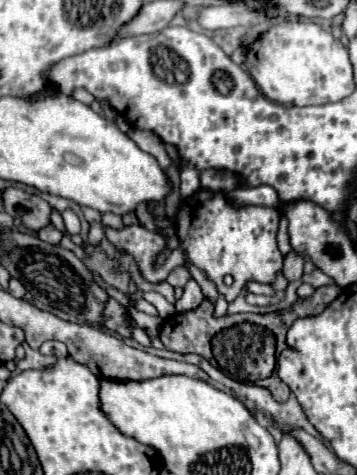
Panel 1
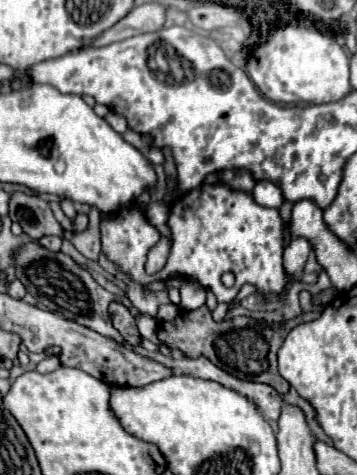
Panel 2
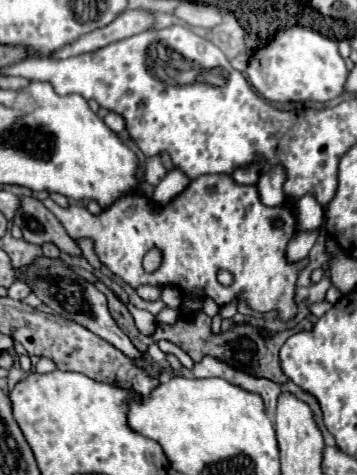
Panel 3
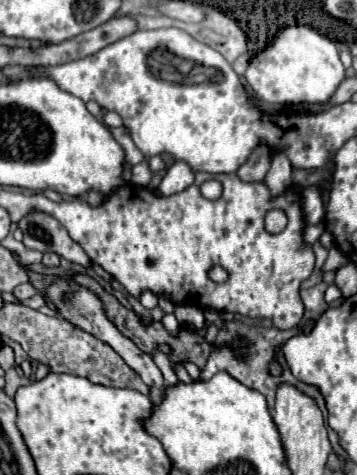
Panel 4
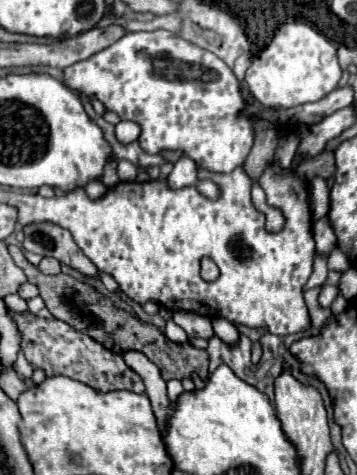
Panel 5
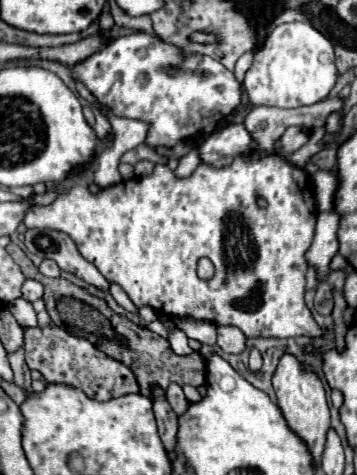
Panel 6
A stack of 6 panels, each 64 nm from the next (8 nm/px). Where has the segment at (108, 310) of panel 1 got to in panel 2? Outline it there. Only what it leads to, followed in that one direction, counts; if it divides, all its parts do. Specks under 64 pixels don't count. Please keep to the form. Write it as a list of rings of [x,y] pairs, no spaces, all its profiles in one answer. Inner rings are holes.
[[[112,302],[112,318],[116,320],[116,330],[122,334],[122,338],[128,344],[138,346],[140,344],[140,334],[138,334],[136,320],[130,314],[130,310],[124,304],[120,304],[120,302]]]

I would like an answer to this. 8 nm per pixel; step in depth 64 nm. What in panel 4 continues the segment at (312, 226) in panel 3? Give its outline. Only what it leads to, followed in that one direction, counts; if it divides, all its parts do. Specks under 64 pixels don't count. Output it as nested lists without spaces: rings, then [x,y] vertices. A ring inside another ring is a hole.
[[[308,186],[302,192],[302,210],[306,224],[320,224],[324,220],[324,202],[318,186]]]

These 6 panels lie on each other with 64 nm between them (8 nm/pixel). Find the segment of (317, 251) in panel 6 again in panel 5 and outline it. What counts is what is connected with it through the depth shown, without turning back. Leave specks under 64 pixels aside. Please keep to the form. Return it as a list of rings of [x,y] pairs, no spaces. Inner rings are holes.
[[[328,218],[314,222],[314,240],[316,240],[316,250],[322,254],[330,254],[330,250],[336,248],[336,236],[328,224]]]

